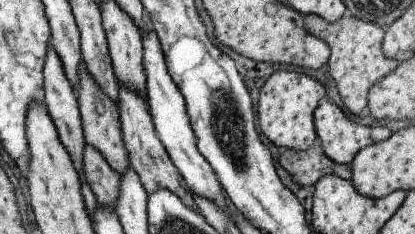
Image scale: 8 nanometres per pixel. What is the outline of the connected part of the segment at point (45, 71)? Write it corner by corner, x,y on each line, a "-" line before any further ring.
46,45
46,55
44,55
44,64
42,65
42,89
44,93
43,103
45,104
48,116
56,129
58,141
66,149
66,153
70,157
74,170
77,172
81,180
80,193
86,209
87,215
90,216
96,209
96,199
94,193
90,191
90,187
86,185
86,181
82,177
82,149
84,149
84,137
82,135
82,125
80,125
80,115
78,115
78,105
76,105
75,92
70,86
70,81
64,75
62,63
56,55
56,51
52,49
52,45

